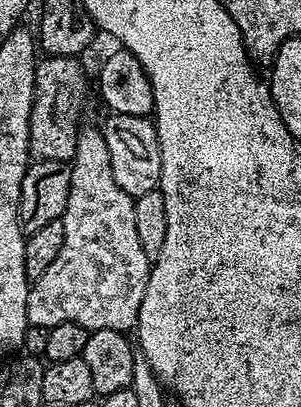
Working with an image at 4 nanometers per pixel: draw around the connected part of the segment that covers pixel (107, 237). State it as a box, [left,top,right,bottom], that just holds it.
[27,126,151,333]

